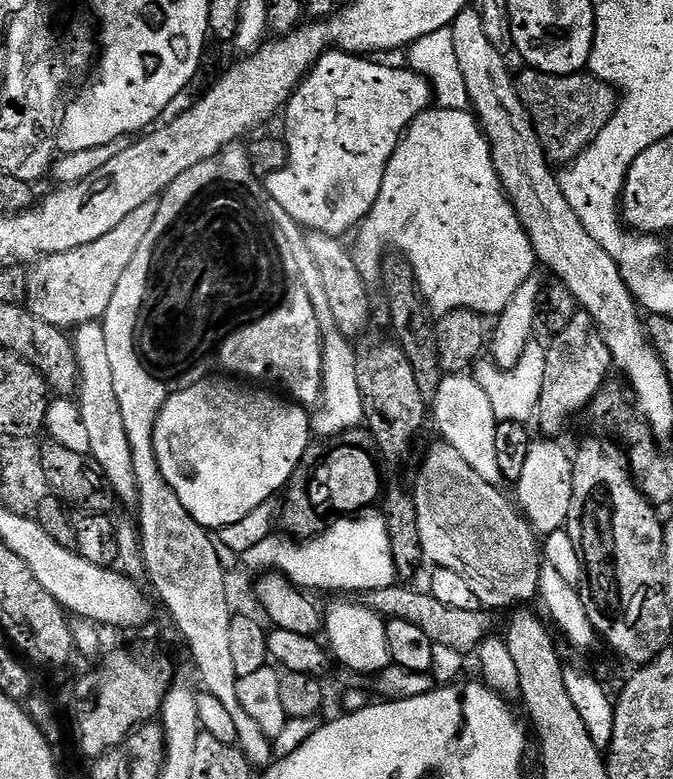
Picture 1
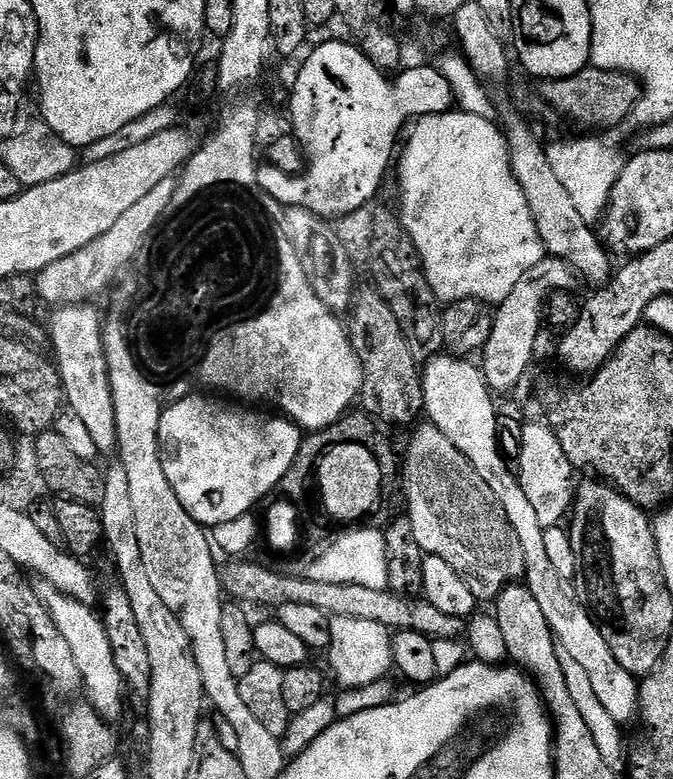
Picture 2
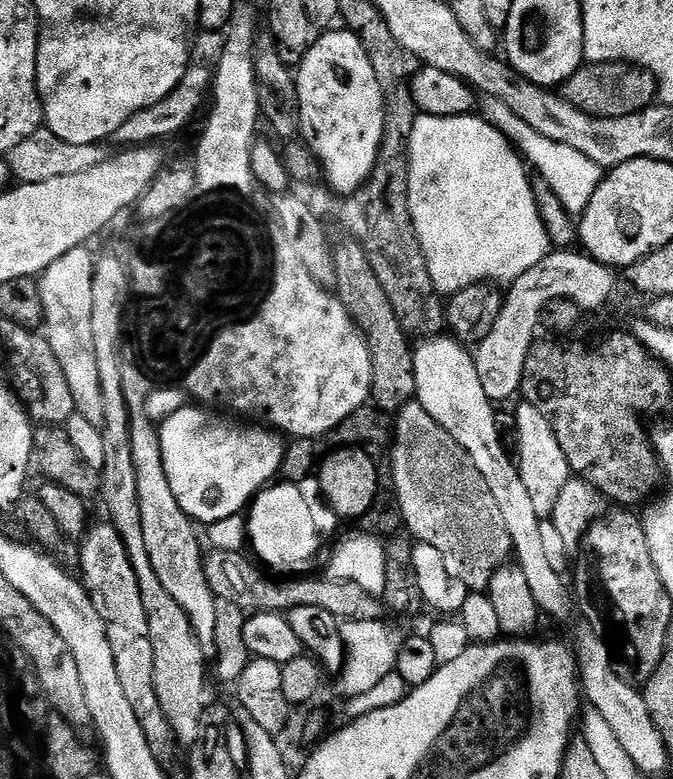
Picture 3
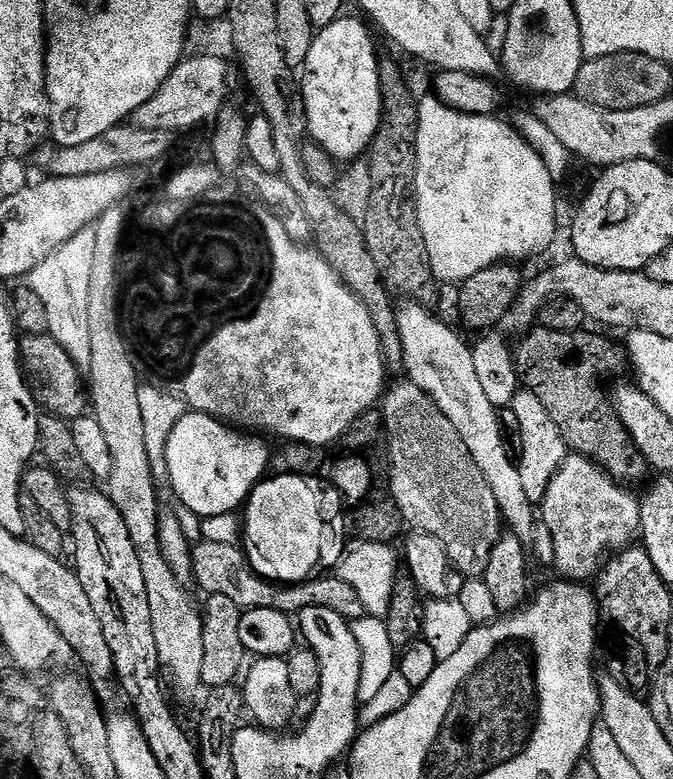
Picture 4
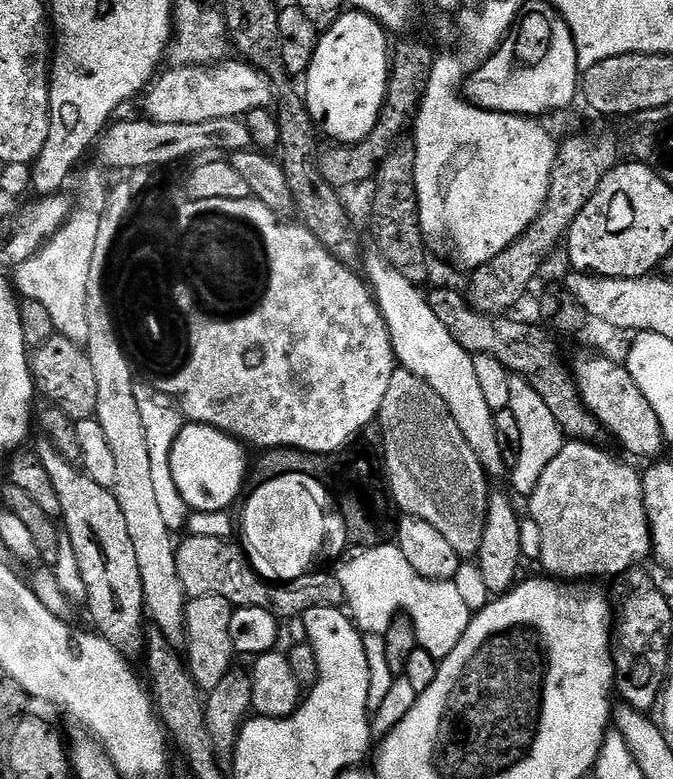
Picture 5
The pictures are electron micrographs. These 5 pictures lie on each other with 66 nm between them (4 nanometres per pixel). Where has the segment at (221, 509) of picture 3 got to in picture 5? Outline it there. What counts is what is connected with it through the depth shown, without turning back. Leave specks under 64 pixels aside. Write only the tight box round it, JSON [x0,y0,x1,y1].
[170,423,250,512]

